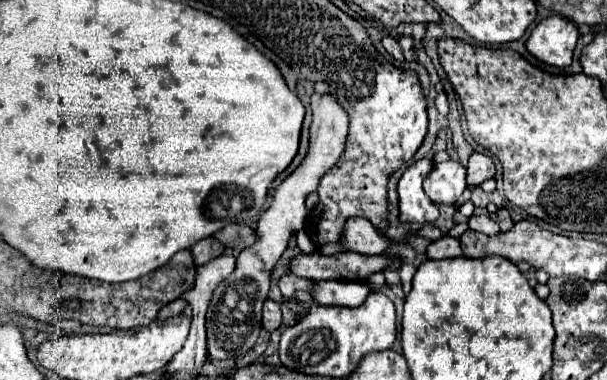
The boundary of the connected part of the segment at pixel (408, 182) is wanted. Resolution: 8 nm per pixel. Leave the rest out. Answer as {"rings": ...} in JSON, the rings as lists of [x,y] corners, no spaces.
{"rings":[[[420,159],[404,171],[398,183],[400,195],[400,221],[434,221],[438,219],[438,207],[426,199],[422,181],[432,171],[434,163],[430,159]]]}

